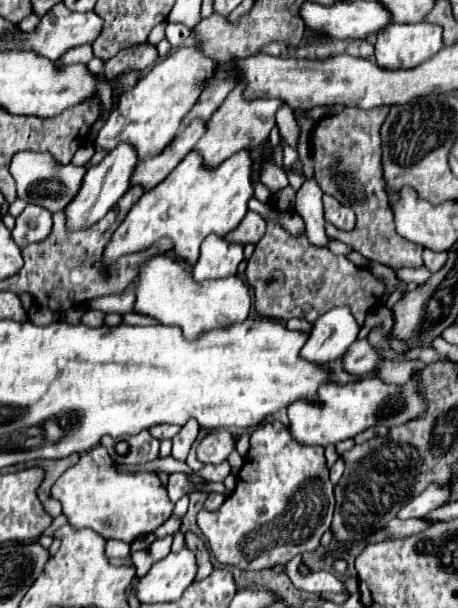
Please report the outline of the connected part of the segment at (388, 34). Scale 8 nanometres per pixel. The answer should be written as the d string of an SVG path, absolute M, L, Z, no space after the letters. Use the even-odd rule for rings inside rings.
M431 22L391 24L377 36L375 58L385 70L409 70L435 56L441 48L441 28Z

